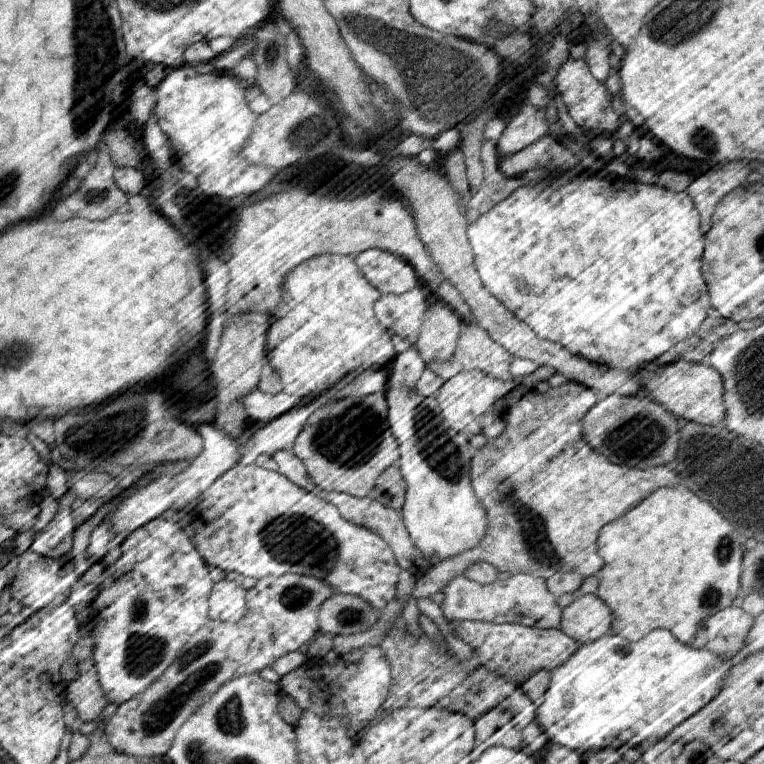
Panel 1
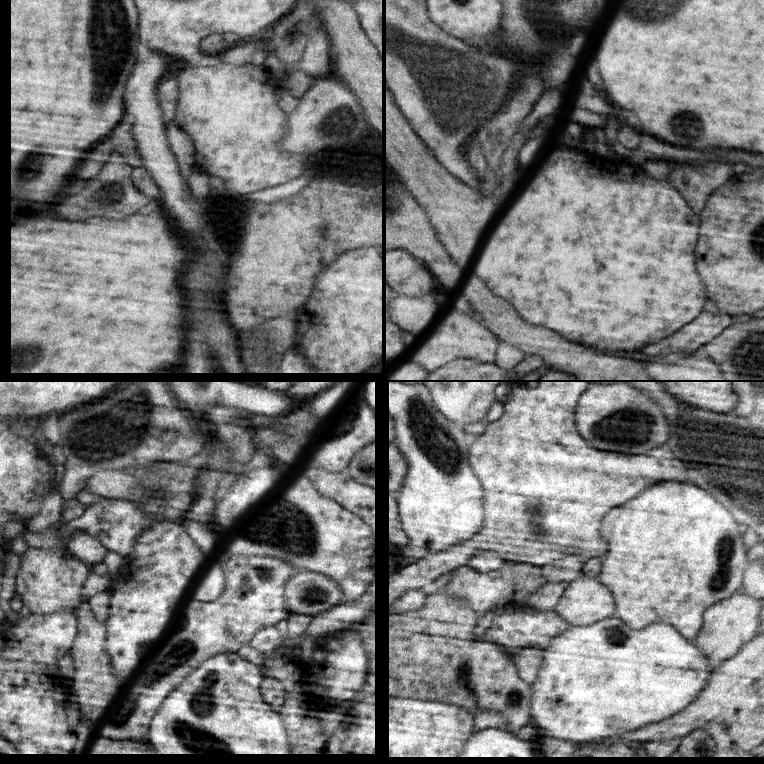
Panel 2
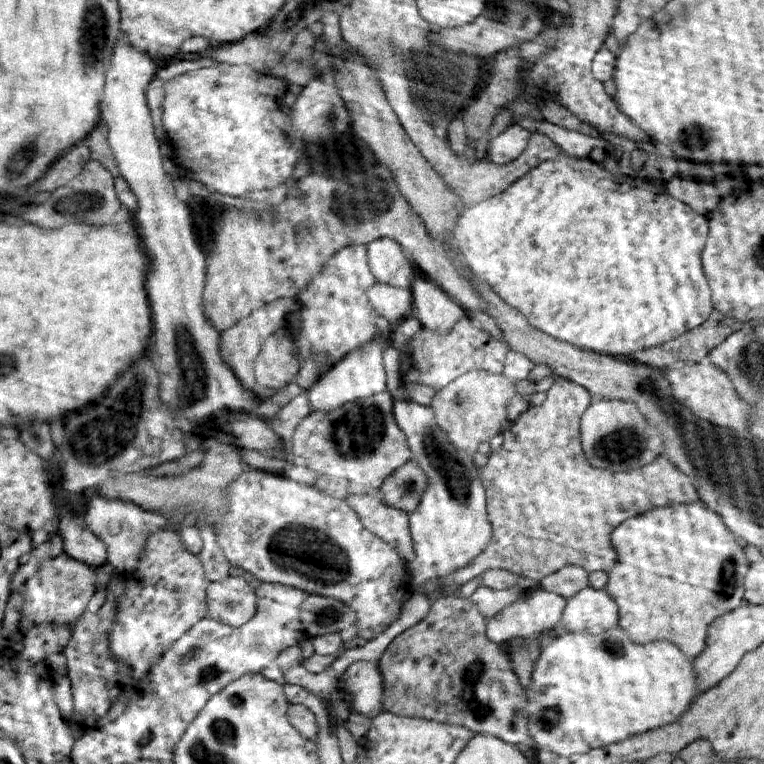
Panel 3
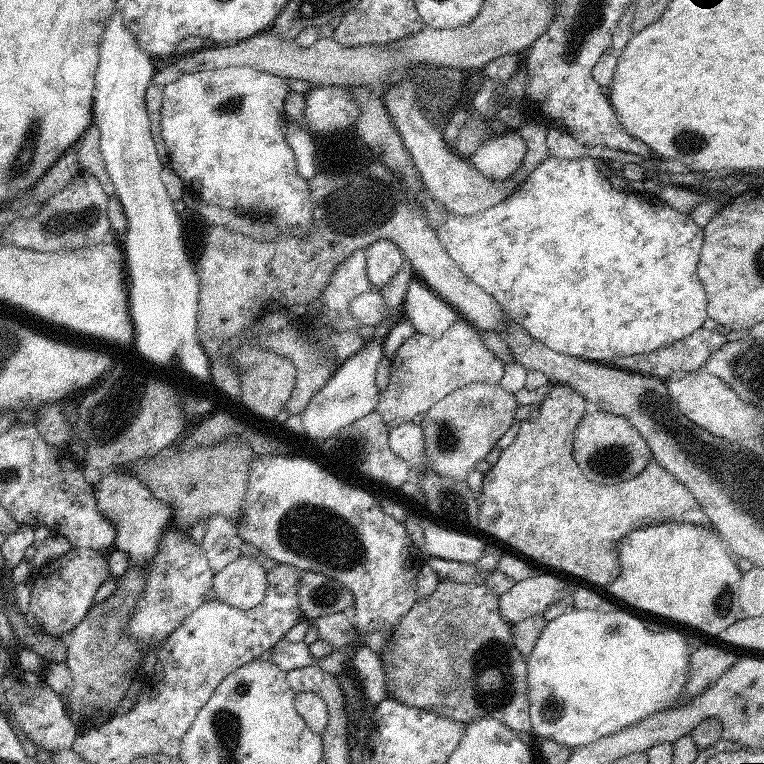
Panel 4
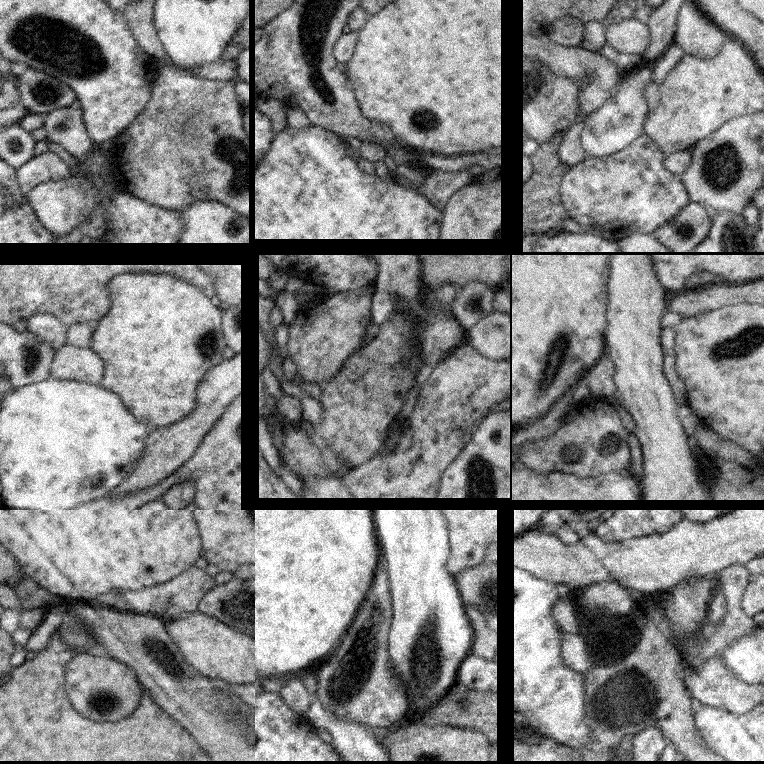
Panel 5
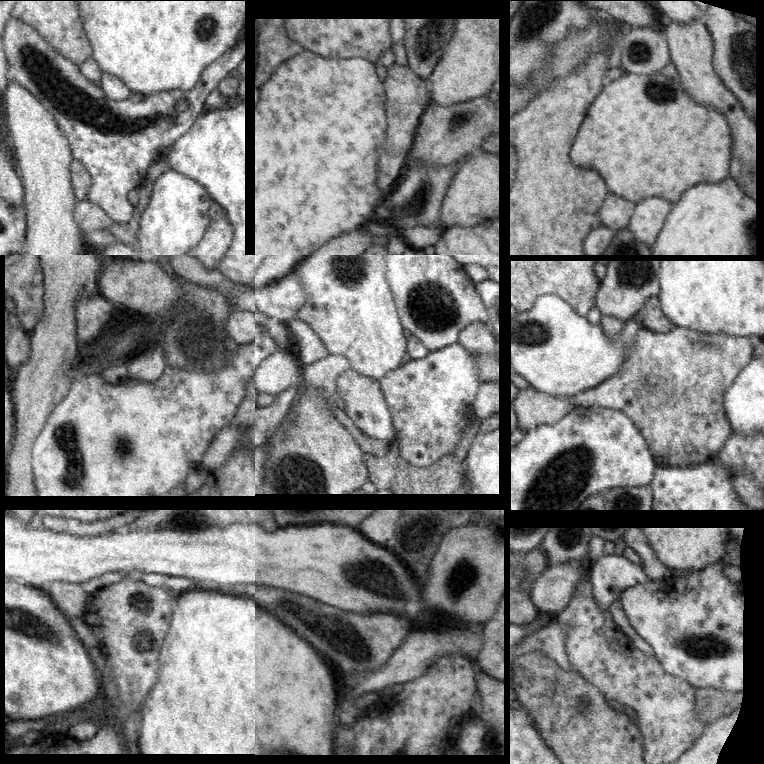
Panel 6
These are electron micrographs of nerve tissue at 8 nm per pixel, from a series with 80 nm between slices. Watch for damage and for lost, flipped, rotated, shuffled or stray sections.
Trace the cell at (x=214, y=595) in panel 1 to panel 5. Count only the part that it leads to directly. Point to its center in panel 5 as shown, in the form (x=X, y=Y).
(x=497, y=336)

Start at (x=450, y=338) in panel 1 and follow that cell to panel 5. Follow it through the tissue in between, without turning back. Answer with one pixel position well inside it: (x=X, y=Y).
(x=696, y=35)

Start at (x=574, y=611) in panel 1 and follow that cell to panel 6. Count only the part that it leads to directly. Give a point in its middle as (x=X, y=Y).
(x=649, y=215)

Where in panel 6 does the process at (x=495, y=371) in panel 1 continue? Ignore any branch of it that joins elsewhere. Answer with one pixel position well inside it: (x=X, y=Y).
(x=351, y=306)

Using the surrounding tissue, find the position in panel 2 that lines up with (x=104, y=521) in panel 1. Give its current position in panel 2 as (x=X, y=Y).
(x=106, y=517)

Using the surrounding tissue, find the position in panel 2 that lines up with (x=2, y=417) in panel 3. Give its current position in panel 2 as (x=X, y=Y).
(x=2, y=412)

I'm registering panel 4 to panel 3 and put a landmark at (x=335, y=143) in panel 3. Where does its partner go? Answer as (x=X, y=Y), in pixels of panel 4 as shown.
(x=332, y=150)

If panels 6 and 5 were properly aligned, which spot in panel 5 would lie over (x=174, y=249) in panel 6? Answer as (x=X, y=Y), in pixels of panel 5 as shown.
(x=724, y=664)

